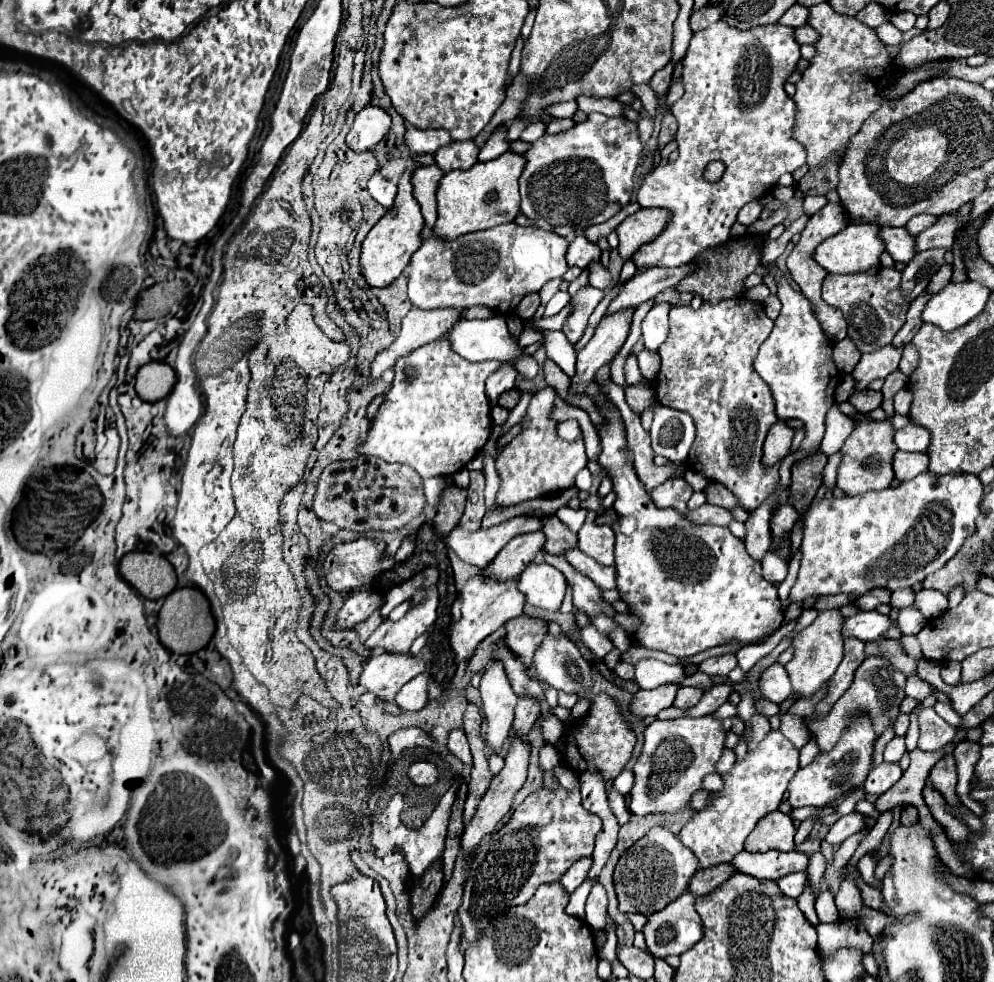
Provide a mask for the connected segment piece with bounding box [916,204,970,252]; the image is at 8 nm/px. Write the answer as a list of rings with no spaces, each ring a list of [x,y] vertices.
[[[970,204],[962,206],[956,214],[952,216],[942,216],[936,220],[936,224],[932,224],[930,228],[926,228],[924,232],[920,232],[916,236],[916,252],[922,250],[930,250],[930,248],[946,248],[952,250],[954,244],[954,232],[968,224],[968,216],[970,216]]]

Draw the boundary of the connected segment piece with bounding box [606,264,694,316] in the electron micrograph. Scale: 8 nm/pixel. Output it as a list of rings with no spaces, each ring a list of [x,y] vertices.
[[[680,266],[680,268],[650,268],[644,272],[638,272],[632,280],[628,280],[616,298],[612,298],[606,316],[626,310],[626,308],[638,308],[642,302],[654,298],[658,292],[676,286],[684,276],[688,276],[694,270],[694,266]]]

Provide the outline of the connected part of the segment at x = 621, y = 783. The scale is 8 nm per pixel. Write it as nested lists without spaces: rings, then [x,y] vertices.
[[[624,770],[620,772],[616,778],[614,778],[614,788],[620,792],[620,794],[628,794],[632,790],[632,784],[634,784],[634,774]]]

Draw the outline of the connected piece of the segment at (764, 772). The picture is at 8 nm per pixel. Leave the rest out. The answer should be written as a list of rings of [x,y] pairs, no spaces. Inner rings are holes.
[[[772,730],[754,752],[748,752],[742,762],[734,764],[730,774],[722,776],[724,790],[712,794],[710,804],[700,810],[680,832],[680,840],[696,854],[700,868],[724,864],[744,850],[744,840],[754,830],[756,822],[768,812],[778,810],[786,786],[796,770],[798,750],[782,736],[782,732]]]

